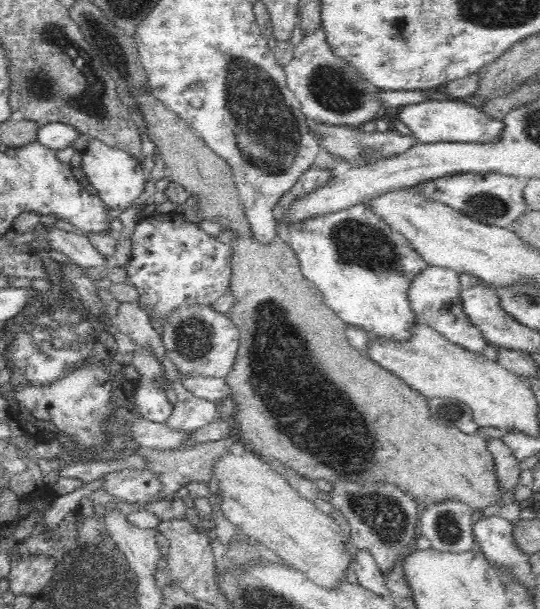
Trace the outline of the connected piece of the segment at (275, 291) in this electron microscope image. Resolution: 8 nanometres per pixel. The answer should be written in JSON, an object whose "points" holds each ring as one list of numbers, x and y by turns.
{"points":[[165,106,159,108,159,126,151,130,151,124,146,122,146,127,149,138,163,152,166,177,181,184,187,193,201,197,199,209,211,222,221,226,223,236,237,233,235,240,227,239,234,249,230,286,235,303,226,314,241,329,241,346,233,370,225,380,231,386,236,405,234,423,241,446,307,480,325,480,331,484,353,482,363,488,373,482,397,484,399,490,421,502,421,509,447,500,464,502,473,511,495,504,499,507,517,504,515,492,503,491,499,485,495,462,488,450,488,439,433,421,428,401,419,392,405,386,397,376,385,372,373,360,361,356,353,346,349,346,343,338,348,324,337,318,337,313,324,302,323,293,304,277,296,252,287,242,276,238,267,244,267,248,254,242,232,170,225,160,213,154,183,120,165,112]]}

